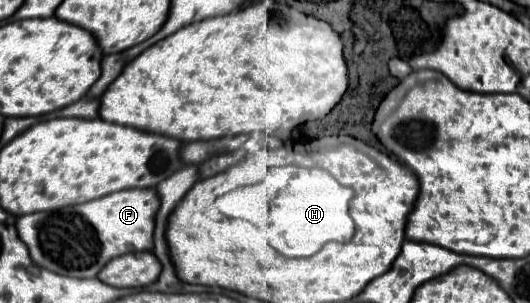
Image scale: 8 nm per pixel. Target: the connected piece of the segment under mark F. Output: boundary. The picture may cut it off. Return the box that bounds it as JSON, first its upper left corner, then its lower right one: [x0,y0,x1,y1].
[16,189,160,279]

